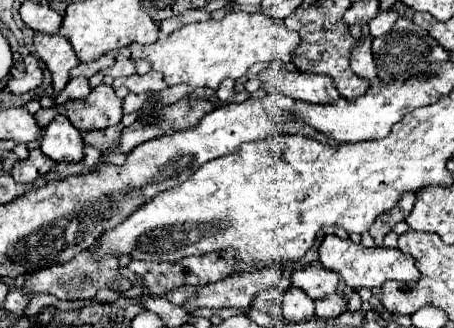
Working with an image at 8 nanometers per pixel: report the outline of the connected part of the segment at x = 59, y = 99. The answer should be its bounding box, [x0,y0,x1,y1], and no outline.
[54,79,92,105]

